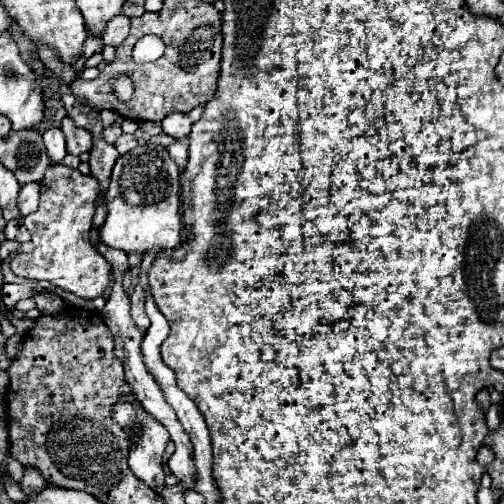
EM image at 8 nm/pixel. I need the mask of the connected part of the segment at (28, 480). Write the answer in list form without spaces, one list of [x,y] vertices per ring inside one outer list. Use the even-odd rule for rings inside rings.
[[[24,468],[24,478],[22,478],[22,484],[20,488],[30,494],[30,492],[42,492],[42,488],[48,488],[46,480],[42,480],[42,476],[38,474],[36,468]]]

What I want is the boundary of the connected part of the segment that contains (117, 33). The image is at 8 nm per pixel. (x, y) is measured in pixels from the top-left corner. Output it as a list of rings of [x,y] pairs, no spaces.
[[[120,14],[120,16],[116,16],[108,22],[108,26],[104,30],[104,36],[102,36],[102,42],[116,48],[118,44],[122,44],[122,40],[126,40],[128,30],[130,30],[130,20]]]

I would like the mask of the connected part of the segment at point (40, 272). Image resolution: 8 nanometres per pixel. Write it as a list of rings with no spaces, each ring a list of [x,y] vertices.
[[[50,166],[42,180],[40,190],[40,208],[38,212],[24,218],[24,226],[32,234],[34,250],[30,254],[18,254],[10,262],[10,270],[16,276],[30,278],[30,280],[48,280],[80,298],[96,298],[102,296],[106,286],[110,284],[110,270],[112,266],[102,258],[96,248],[90,242],[90,228],[94,218],[94,202],[98,198],[98,180],[92,176],[84,176],[78,170],[72,170],[68,166]]]

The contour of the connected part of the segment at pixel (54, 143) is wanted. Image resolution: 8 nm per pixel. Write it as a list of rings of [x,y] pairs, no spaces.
[[[60,128],[46,130],[42,140],[44,140],[46,154],[50,156],[50,160],[62,160],[66,156],[66,140],[64,140],[64,134]]]

